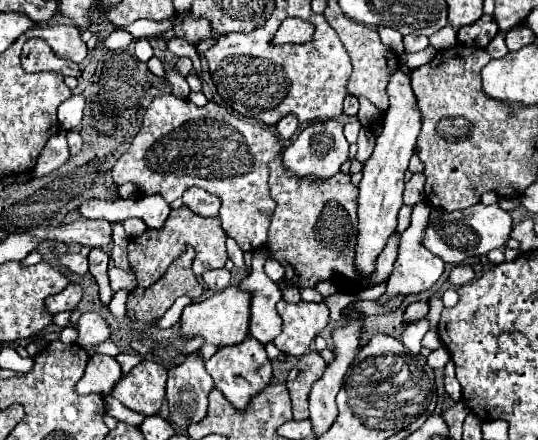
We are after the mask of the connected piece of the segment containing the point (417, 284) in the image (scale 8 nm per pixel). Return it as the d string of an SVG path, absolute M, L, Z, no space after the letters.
M418 202L412 208L410 228L400 238L398 258L394 262L394 272L388 278L388 288L386 288L386 294L380 296L380 302L388 300L394 294L416 294L416 292L422 292L422 290L430 290L438 282L438 278L442 276L442 272L444 272L442 258L434 256L430 250L422 248L422 244L420 244L422 242L422 232L426 230L426 224L428 224L428 216L430 216L430 204L428 202Z

